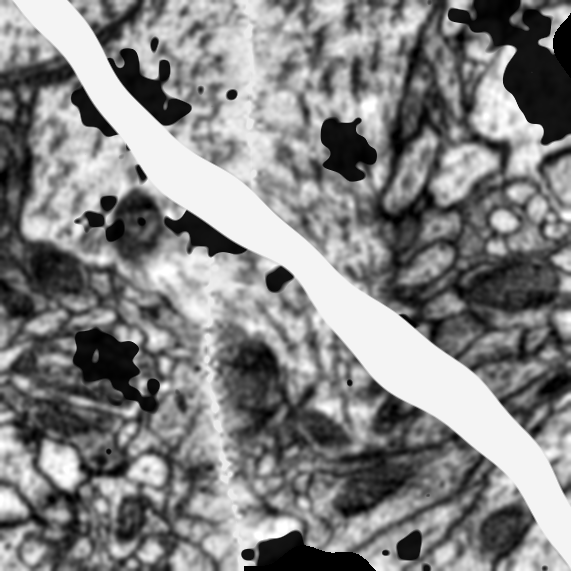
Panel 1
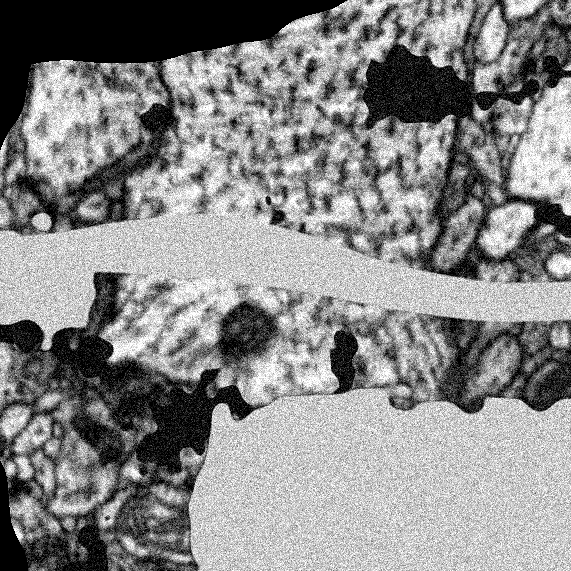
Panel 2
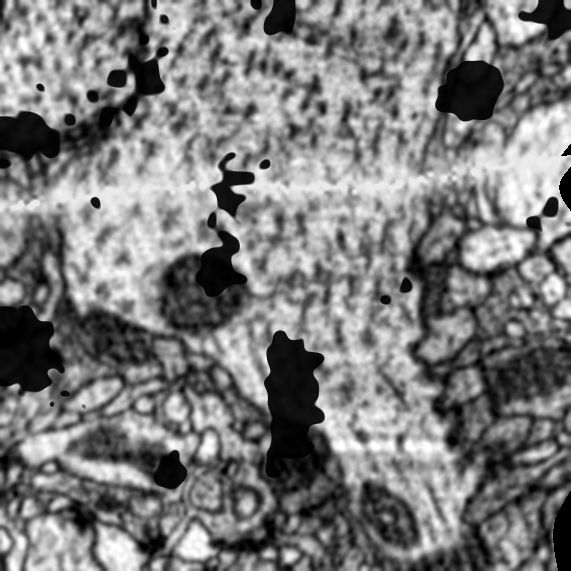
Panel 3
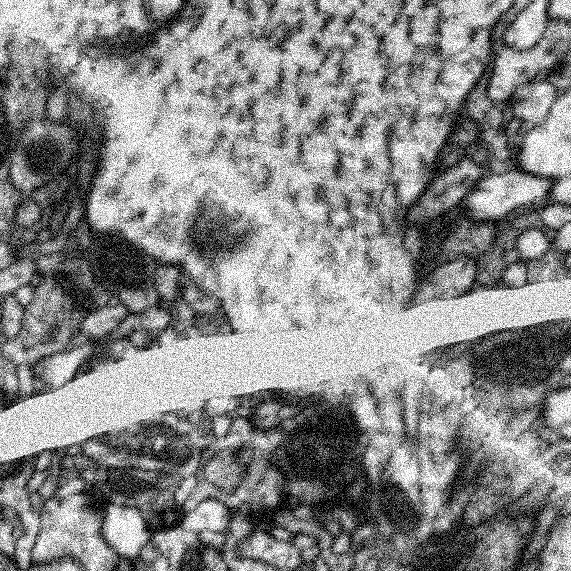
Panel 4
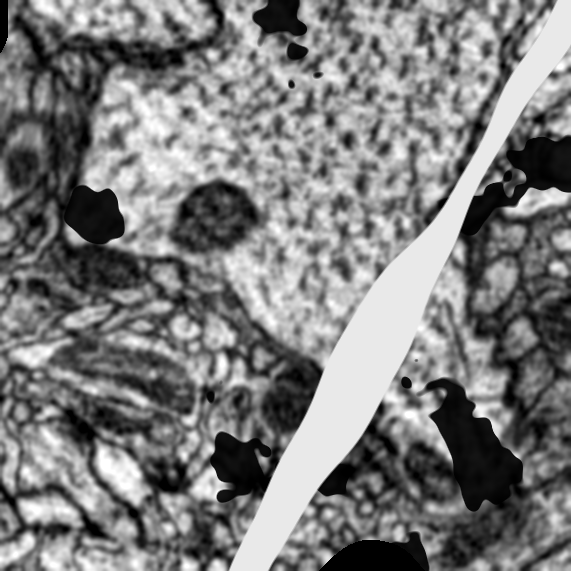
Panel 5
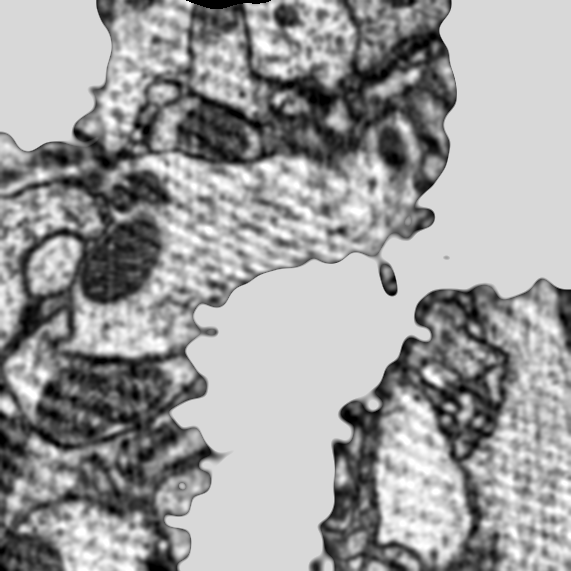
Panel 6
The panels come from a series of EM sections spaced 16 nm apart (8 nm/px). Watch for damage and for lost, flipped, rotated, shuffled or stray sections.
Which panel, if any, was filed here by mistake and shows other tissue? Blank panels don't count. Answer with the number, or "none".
6

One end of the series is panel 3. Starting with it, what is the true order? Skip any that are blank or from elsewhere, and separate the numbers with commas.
3, 5, 4, 1, 2

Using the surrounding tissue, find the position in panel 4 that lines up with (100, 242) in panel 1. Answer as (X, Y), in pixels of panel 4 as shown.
(176, 229)

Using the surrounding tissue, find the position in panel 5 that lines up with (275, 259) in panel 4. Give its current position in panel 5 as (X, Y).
(269, 251)

